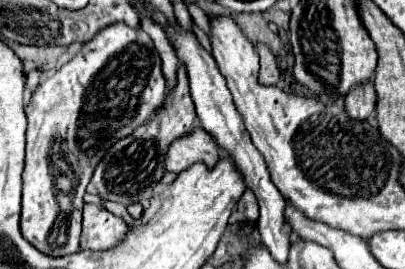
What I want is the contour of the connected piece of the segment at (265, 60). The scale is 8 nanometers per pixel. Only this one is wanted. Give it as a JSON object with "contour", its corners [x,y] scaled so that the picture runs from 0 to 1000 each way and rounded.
{"contour":[[[637,171],[637,201],[642,201],[642,283],[637,283],[637,305],[642,312],[681,312],[691,297],[691,268],[686,268],[677,201],[657,171]]]}

